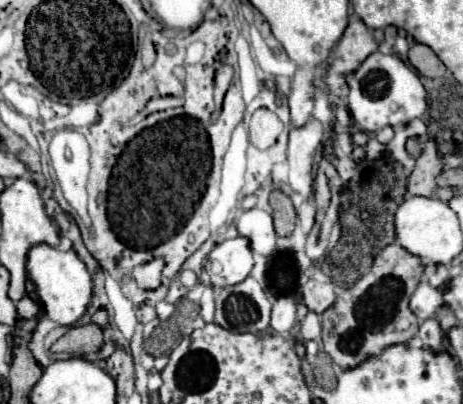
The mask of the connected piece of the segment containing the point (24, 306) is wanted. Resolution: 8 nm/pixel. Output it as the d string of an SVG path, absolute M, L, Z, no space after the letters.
M22 298L18 302L16 310L18 310L20 318L36 318L38 316L38 304L34 300L30 300L30 298Z

